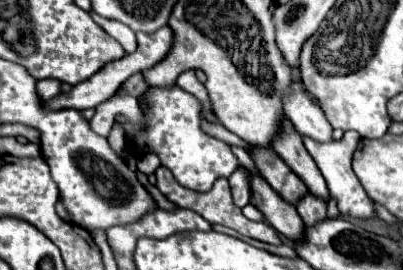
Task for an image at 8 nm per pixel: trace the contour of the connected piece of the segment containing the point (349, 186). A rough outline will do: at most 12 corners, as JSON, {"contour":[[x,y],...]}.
{"contour":[[349,130],[341,140],[303,144],[327,180],[343,216],[375,218],[351,170],[361,136]]}

